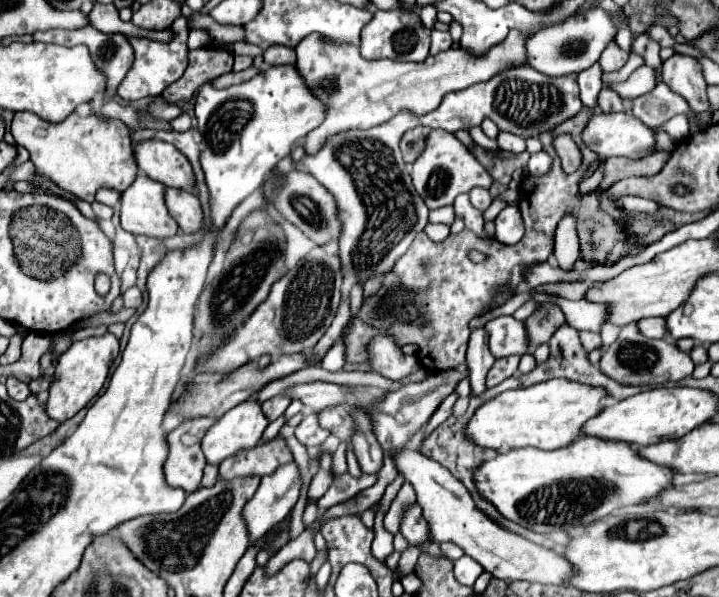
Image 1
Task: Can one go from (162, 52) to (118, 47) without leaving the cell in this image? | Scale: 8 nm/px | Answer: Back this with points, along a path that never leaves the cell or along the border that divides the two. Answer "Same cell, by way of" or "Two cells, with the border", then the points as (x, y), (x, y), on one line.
Two cells, with the border (115, 95), (117, 87), (129, 72), (134, 61), (134, 51), (127, 37)

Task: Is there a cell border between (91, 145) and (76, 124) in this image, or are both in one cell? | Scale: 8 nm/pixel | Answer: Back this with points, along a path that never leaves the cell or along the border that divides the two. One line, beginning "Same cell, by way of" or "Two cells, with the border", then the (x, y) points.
Same cell, by way of (77, 139)

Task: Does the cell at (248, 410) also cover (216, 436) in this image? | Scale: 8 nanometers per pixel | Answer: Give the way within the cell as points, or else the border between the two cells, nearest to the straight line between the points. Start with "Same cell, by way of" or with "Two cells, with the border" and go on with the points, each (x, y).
Same cell, by way of (236, 414)

